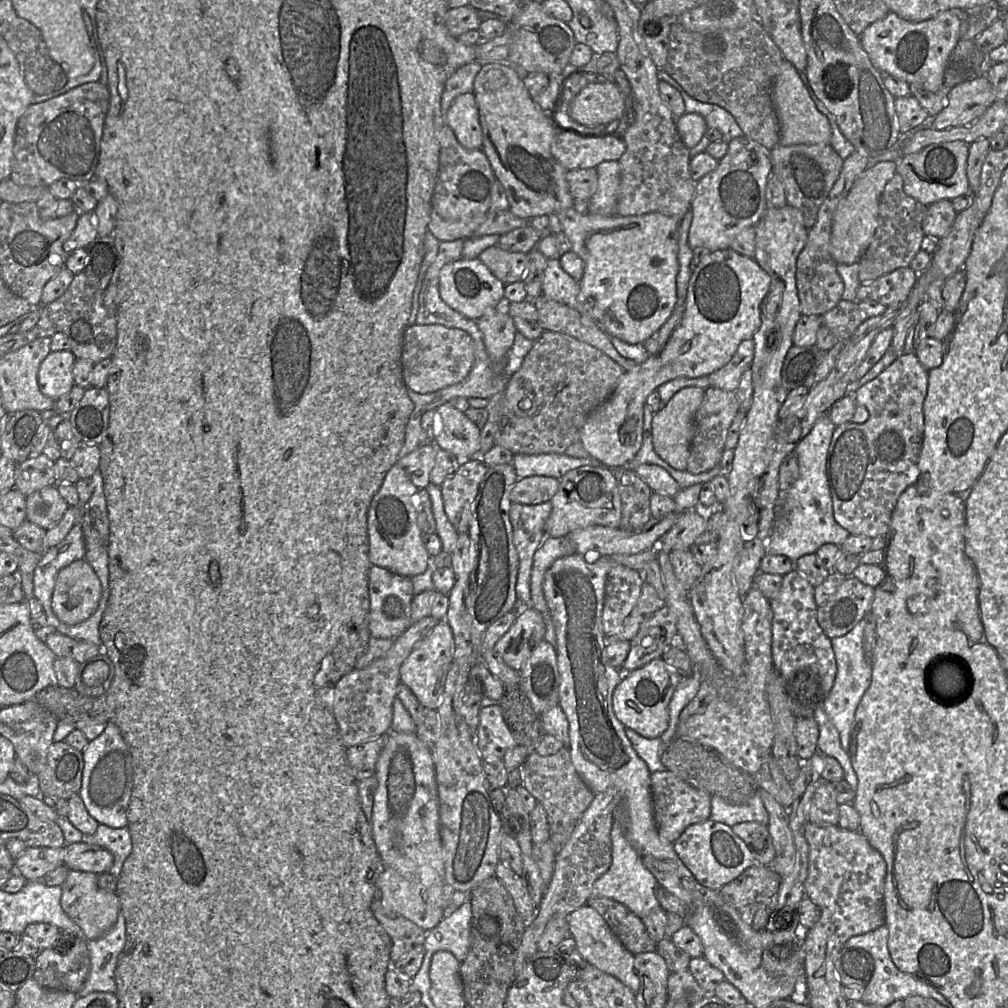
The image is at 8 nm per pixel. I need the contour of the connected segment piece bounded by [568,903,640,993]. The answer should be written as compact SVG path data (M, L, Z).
M587 903L572 912L568 919L570 935L574 938L576 947L584 960L618 978L637 993L640 988L640 977L635 969L635 955L622 944L603 916Z

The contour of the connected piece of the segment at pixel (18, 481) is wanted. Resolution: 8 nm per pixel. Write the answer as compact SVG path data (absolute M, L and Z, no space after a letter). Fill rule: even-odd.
M43 452L16 463L14 488L26 497L44 487L57 484L54 463Z

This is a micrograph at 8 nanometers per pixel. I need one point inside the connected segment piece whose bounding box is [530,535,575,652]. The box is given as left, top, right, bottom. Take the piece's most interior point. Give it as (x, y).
(551, 549)

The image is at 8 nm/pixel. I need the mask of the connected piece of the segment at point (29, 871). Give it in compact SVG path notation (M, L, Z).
M27 847L25 851L14 860L15 871L27 881L42 880L42 878L64 865L66 856L65 847Z

